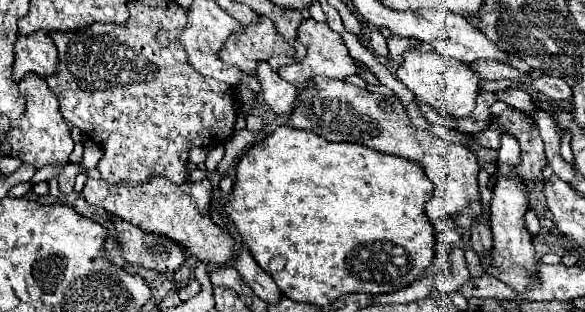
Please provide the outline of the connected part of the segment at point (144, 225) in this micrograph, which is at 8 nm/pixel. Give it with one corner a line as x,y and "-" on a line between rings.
154,177
138,187
128,187
128,185
110,187
102,179
88,179
82,193
90,205
102,207
114,213
118,219
124,219
146,233
172,239
174,243
186,249
186,257
196,257
206,265
218,265
218,267
234,259
234,239
228,233
224,233
224,229
214,225
212,219
208,217
210,193
212,193
208,179
198,183
190,181
182,185
172,185
164,177

